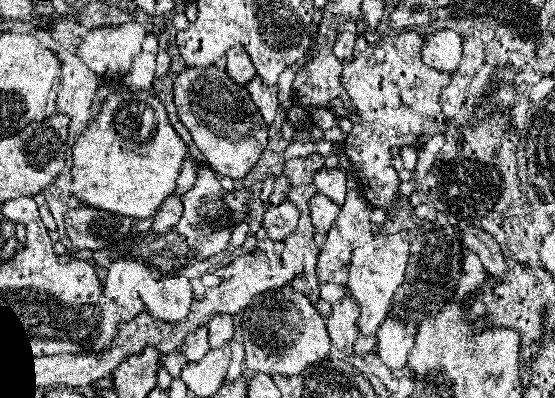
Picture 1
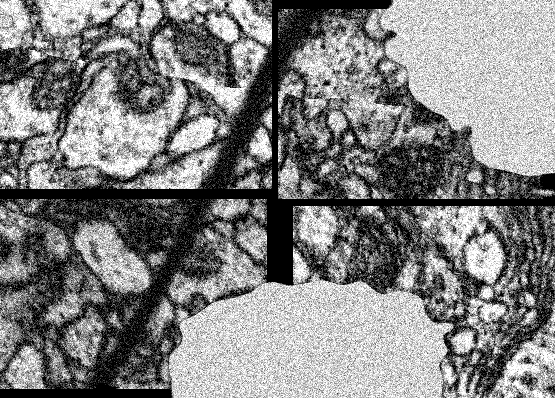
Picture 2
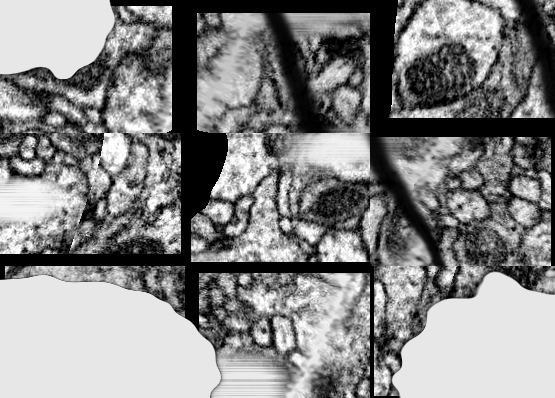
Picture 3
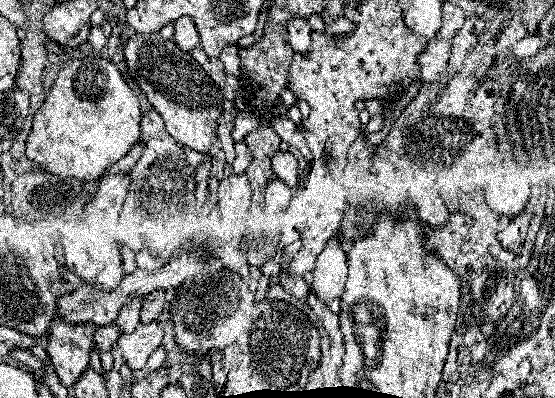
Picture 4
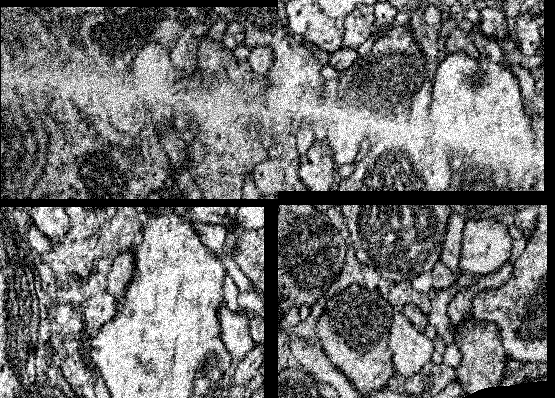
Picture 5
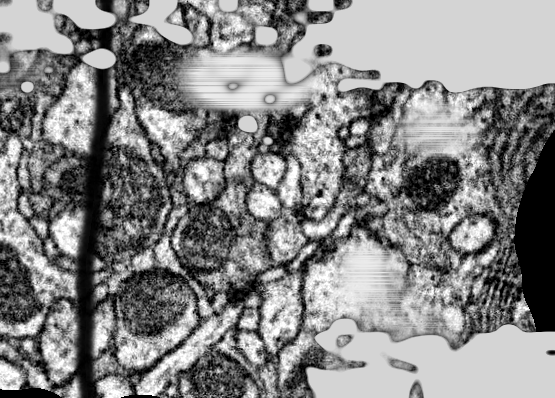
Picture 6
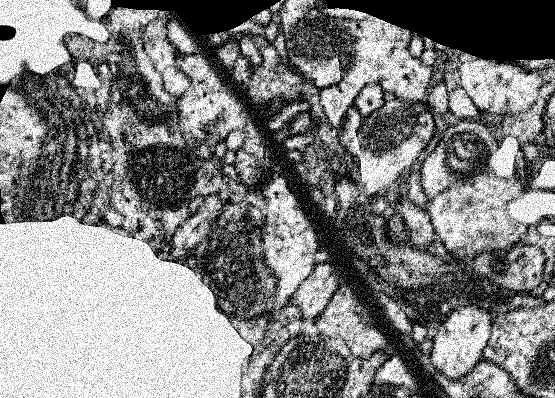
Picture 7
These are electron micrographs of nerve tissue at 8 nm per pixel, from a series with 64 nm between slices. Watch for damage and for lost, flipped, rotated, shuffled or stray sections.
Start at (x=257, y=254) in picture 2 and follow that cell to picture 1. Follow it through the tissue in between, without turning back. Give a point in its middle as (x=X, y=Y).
(x=341, y=323)

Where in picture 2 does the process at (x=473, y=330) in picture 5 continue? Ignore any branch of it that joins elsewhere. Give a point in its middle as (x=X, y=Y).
(x=80, y=345)

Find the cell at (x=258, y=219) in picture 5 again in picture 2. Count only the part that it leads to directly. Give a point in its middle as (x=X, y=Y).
(x=260, y=146)

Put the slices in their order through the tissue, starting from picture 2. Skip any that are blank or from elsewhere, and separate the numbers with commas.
2, 7, 1, 4, 3, 6, 5

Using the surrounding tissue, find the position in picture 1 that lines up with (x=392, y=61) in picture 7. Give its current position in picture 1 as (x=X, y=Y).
(x=211, y=22)

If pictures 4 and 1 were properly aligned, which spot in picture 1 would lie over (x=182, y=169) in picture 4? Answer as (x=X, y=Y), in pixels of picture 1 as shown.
(x=224, y=200)

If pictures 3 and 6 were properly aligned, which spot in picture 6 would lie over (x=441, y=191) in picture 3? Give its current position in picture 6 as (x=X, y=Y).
(x=183, y=162)

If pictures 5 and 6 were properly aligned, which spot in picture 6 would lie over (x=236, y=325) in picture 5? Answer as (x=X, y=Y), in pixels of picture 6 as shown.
(x=276, y=319)

